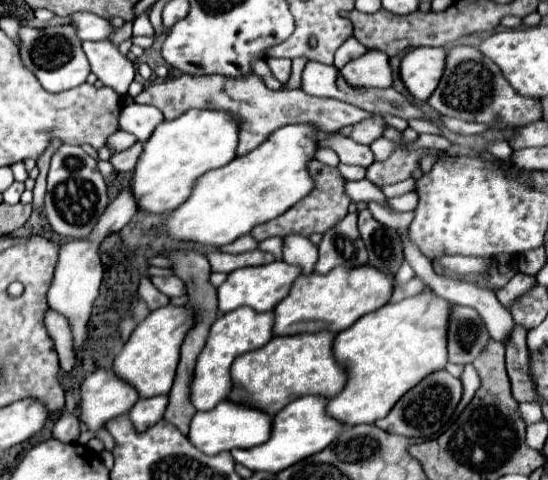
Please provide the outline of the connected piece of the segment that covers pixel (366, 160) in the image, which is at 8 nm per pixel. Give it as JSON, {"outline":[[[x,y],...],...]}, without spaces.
{"outline":[[[331,135],[329,139],[321,141],[323,147],[331,147],[341,163],[347,165],[361,165],[361,167],[369,167],[375,161],[375,155],[371,153],[369,145],[359,145],[355,141],[351,141],[349,137],[341,137],[341,135]]]}

